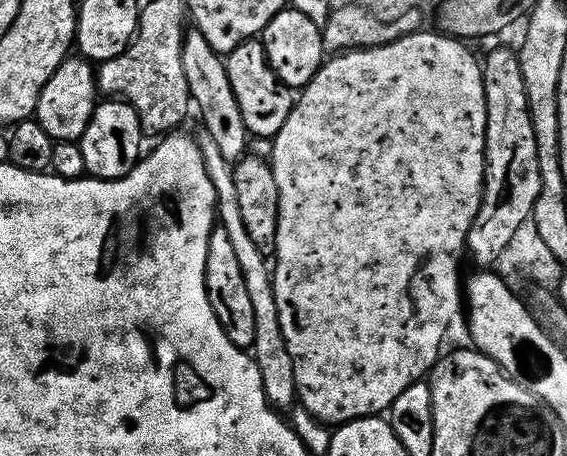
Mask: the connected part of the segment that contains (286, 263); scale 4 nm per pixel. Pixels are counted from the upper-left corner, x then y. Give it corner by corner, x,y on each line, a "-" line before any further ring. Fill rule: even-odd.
418,31
400,38
399,41
391,42
385,46
377,46
375,49
359,49
355,52
341,52
332,56
324,64
311,84
298,94
293,111
289,119
285,119
285,127
273,139
275,145
271,149
269,164
273,171
273,179
277,181
279,192
279,222
277,223
277,243
273,250
273,278
276,295
277,314
280,316
280,325
283,328
285,343
288,345
289,355
295,361
296,391
298,400
319,421
328,421
331,427
345,425
349,421
356,421
362,417
374,417
383,415
390,410
391,404
410,385
420,384
435,368
435,362
441,356
439,344
447,337
447,328
451,320
461,313
461,277
459,281
459,260
465,257
467,248
467,236
473,227
473,223
479,214
479,208
483,202
483,181
487,178
487,104
485,103
485,83
483,82
483,67
480,58
475,58
467,49
468,46
462,40
450,35
444,35
438,31
424,33

